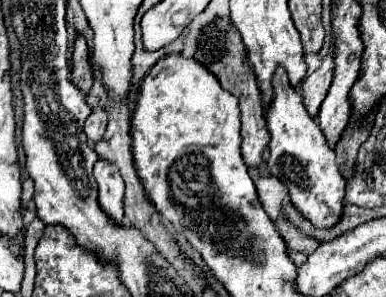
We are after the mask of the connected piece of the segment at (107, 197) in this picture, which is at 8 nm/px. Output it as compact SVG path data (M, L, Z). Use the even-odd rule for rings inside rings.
M98 160L94 166L94 178L98 182L100 208L108 214L108 218L112 218L118 226L122 226L124 182L118 168L106 160Z

